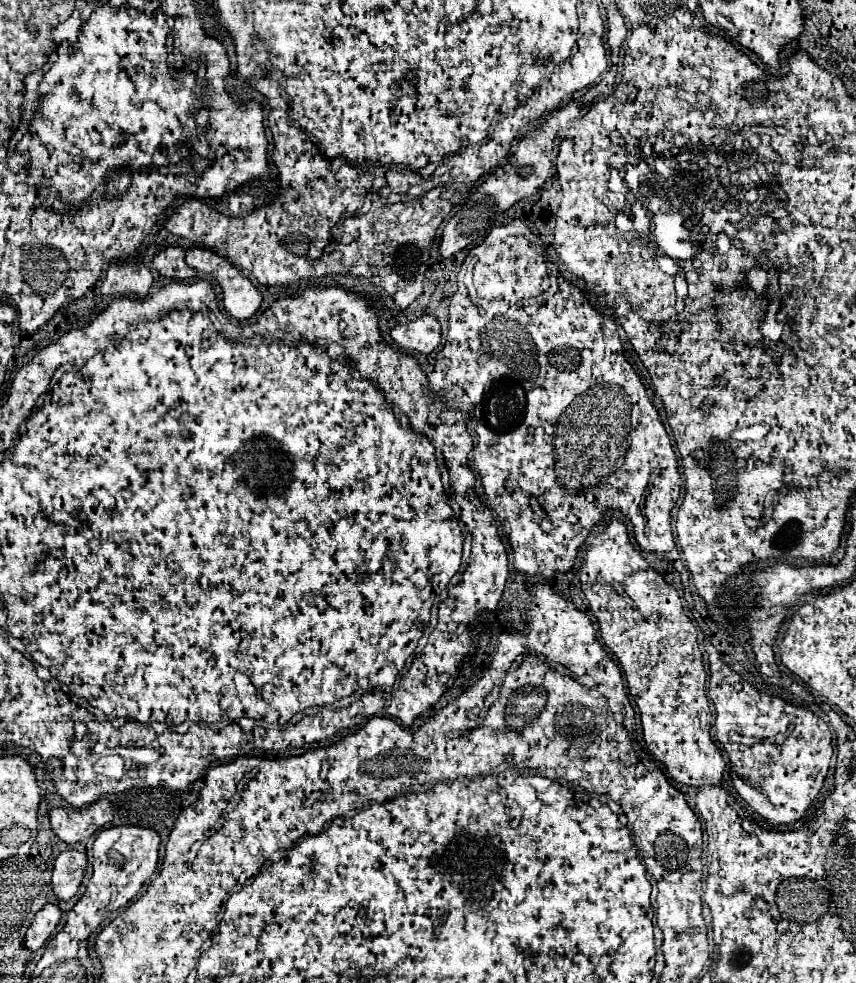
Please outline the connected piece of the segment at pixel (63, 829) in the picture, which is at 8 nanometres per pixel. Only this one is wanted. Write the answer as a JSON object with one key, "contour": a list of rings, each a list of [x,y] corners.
{"contour":[[[104,798],[84,808],[54,808],[50,812],[50,824],[54,834],[68,844],[90,838],[94,832],[110,824],[112,818],[114,806],[110,800]]]}

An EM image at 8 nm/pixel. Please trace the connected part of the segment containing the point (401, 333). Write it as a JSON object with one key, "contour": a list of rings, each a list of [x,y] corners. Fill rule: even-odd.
{"contour":[[[424,314],[414,322],[398,324],[396,328],[392,328],[390,334],[402,350],[428,354],[440,344],[440,322],[434,316]]]}

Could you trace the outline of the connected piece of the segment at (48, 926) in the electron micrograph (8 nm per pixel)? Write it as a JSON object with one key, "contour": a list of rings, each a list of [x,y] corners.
{"contour":[[[46,904],[32,920],[28,932],[26,932],[26,948],[36,952],[44,946],[44,942],[52,936],[56,926],[60,924],[62,910],[56,904]]]}

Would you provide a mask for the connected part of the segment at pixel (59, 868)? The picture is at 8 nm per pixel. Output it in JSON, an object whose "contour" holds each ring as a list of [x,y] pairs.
{"contour":[[[66,850],[54,862],[52,872],[52,888],[60,900],[70,900],[84,878],[88,866],[88,858],[80,850]]]}

